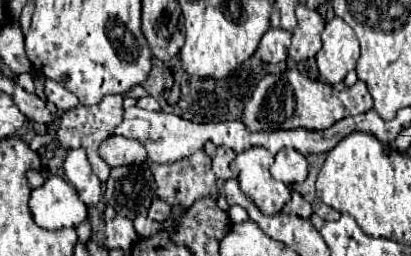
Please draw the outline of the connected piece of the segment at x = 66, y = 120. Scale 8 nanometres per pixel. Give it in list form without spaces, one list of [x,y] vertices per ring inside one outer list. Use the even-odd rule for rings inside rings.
[[[112,94],[112,96],[106,96],[100,104],[94,104],[94,106],[76,106],[68,112],[64,112],[60,116],[60,124],[58,124],[58,130],[56,130],[56,138],[60,142],[62,148],[66,150],[72,150],[72,142],[80,142],[80,148],[86,150],[86,156],[88,156],[88,162],[94,170],[94,174],[98,176],[100,182],[106,182],[108,180],[108,174],[110,174],[110,166],[106,162],[102,162],[102,158],[98,156],[98,146],[102,140],[106,140],[112,130],[122,122],[124,118],[124,108],[122,108],[122,100],[124,96],[122,94]]]

